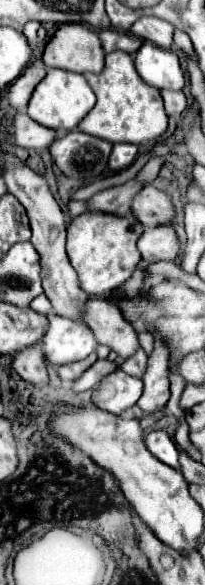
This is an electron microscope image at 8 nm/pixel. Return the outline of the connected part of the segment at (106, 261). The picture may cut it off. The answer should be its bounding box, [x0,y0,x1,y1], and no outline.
[67,213,143,297]

